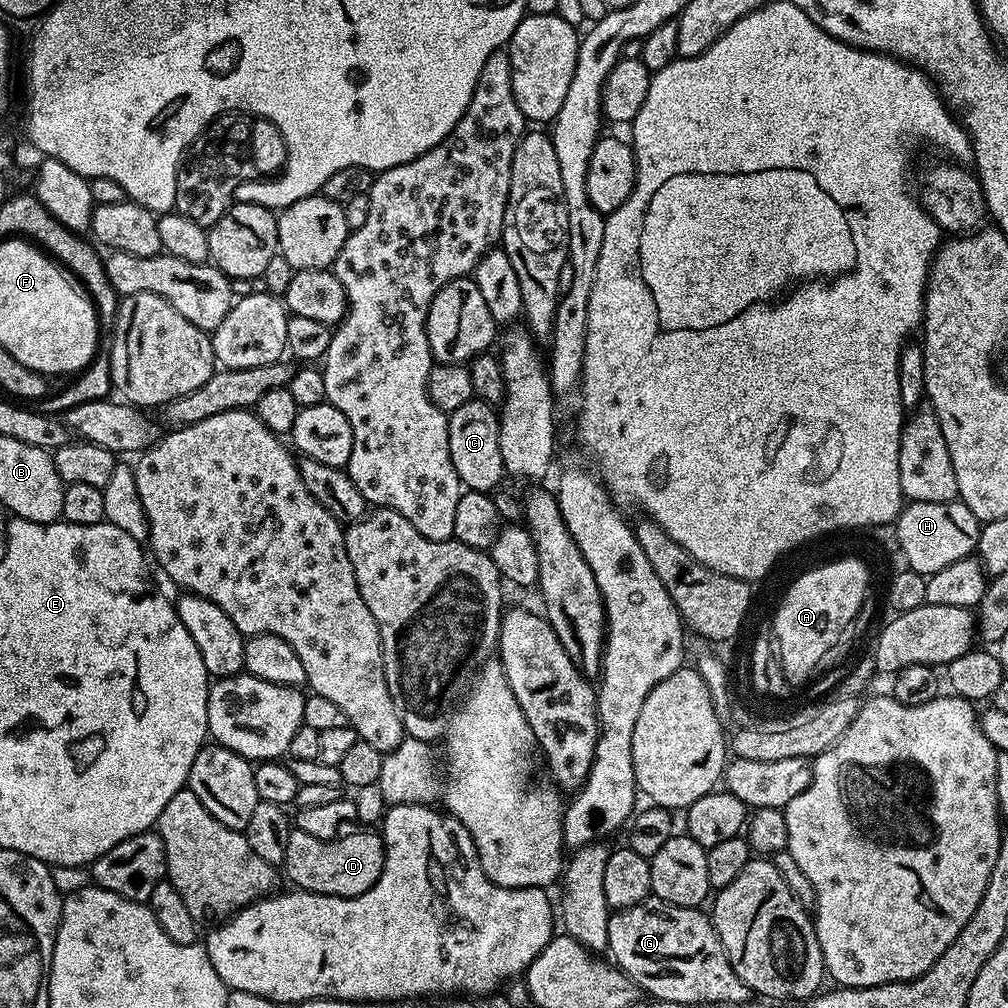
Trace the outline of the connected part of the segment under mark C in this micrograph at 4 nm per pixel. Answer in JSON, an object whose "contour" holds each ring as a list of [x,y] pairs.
{"contour":[[[479,398],[467,400],[465,404],[458,406],[458,410],[454,410],[448,416],[450,458],[454,462],[454,470],[465,489],[491,493],[501,487],[500,479],[505,479],[506,473],[502,454],[498,450],[499,433],[497,409],[486,400]]]}

